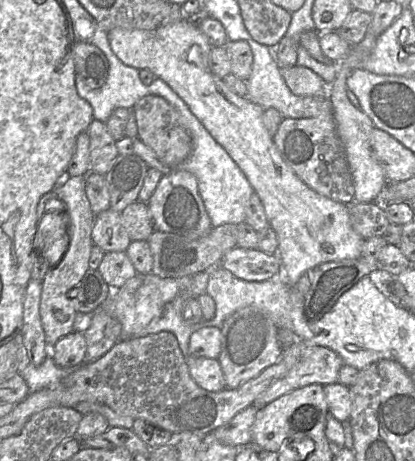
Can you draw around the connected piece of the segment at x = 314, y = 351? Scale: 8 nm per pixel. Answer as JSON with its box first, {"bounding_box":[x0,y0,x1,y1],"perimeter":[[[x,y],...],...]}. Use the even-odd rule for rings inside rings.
{"bounding_box":[252,347,344,410],"perimeter":[[[308,347],[302,359],[281,379],[275,381],[252,403],[260,410],[267,404],[299,388],[312,384],[328,385],[337,383],[338,372],[344,365],[342,358],[325,347]]]}

